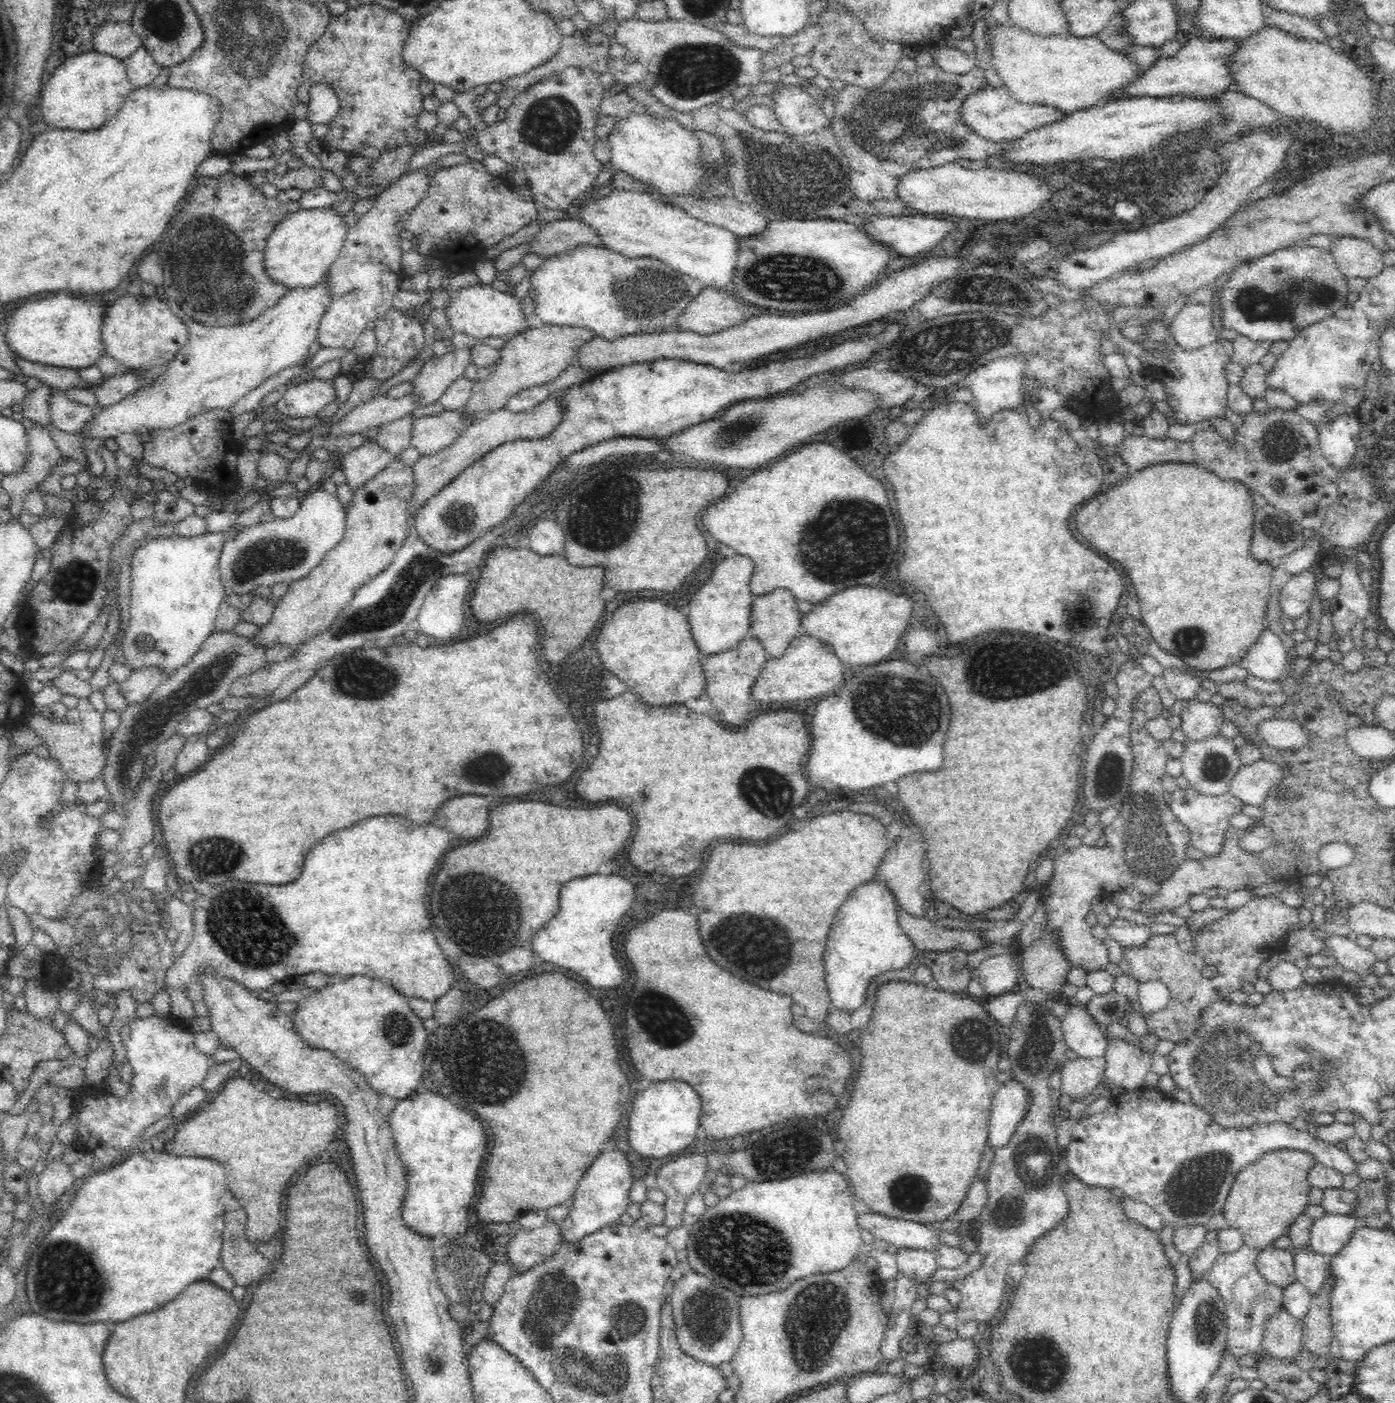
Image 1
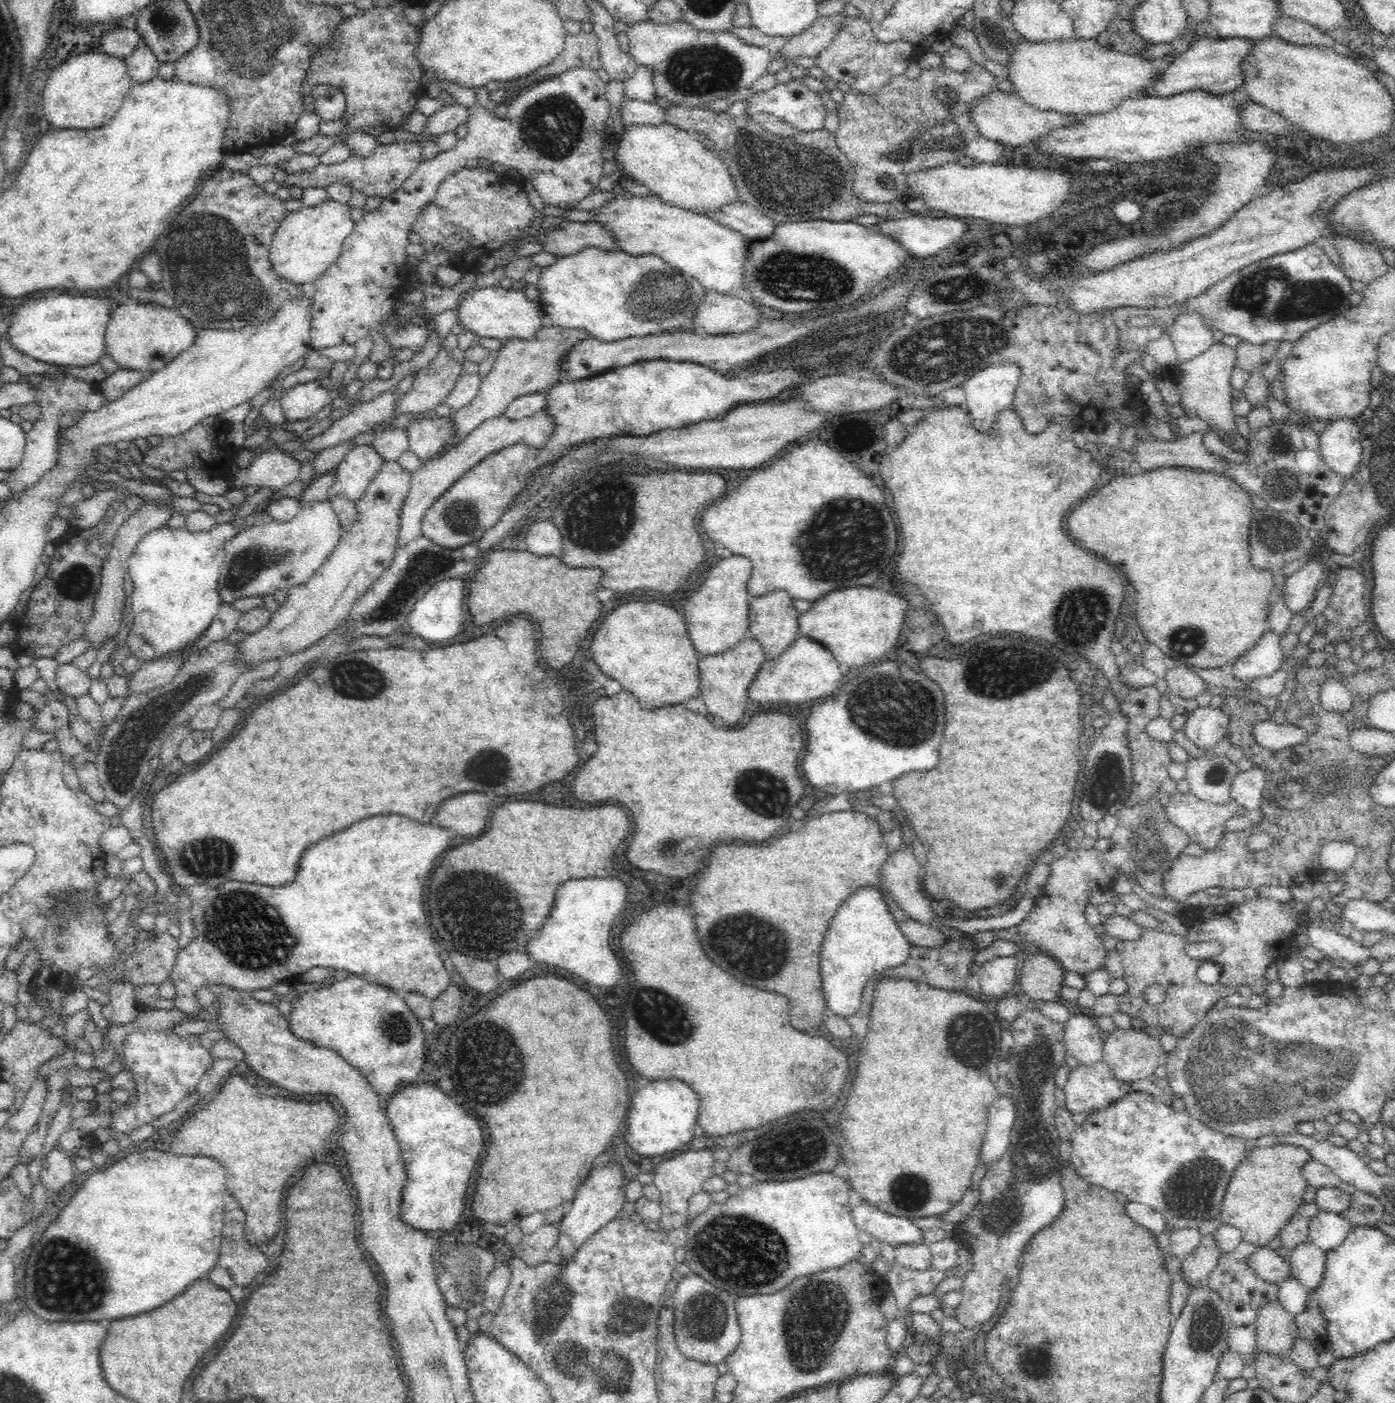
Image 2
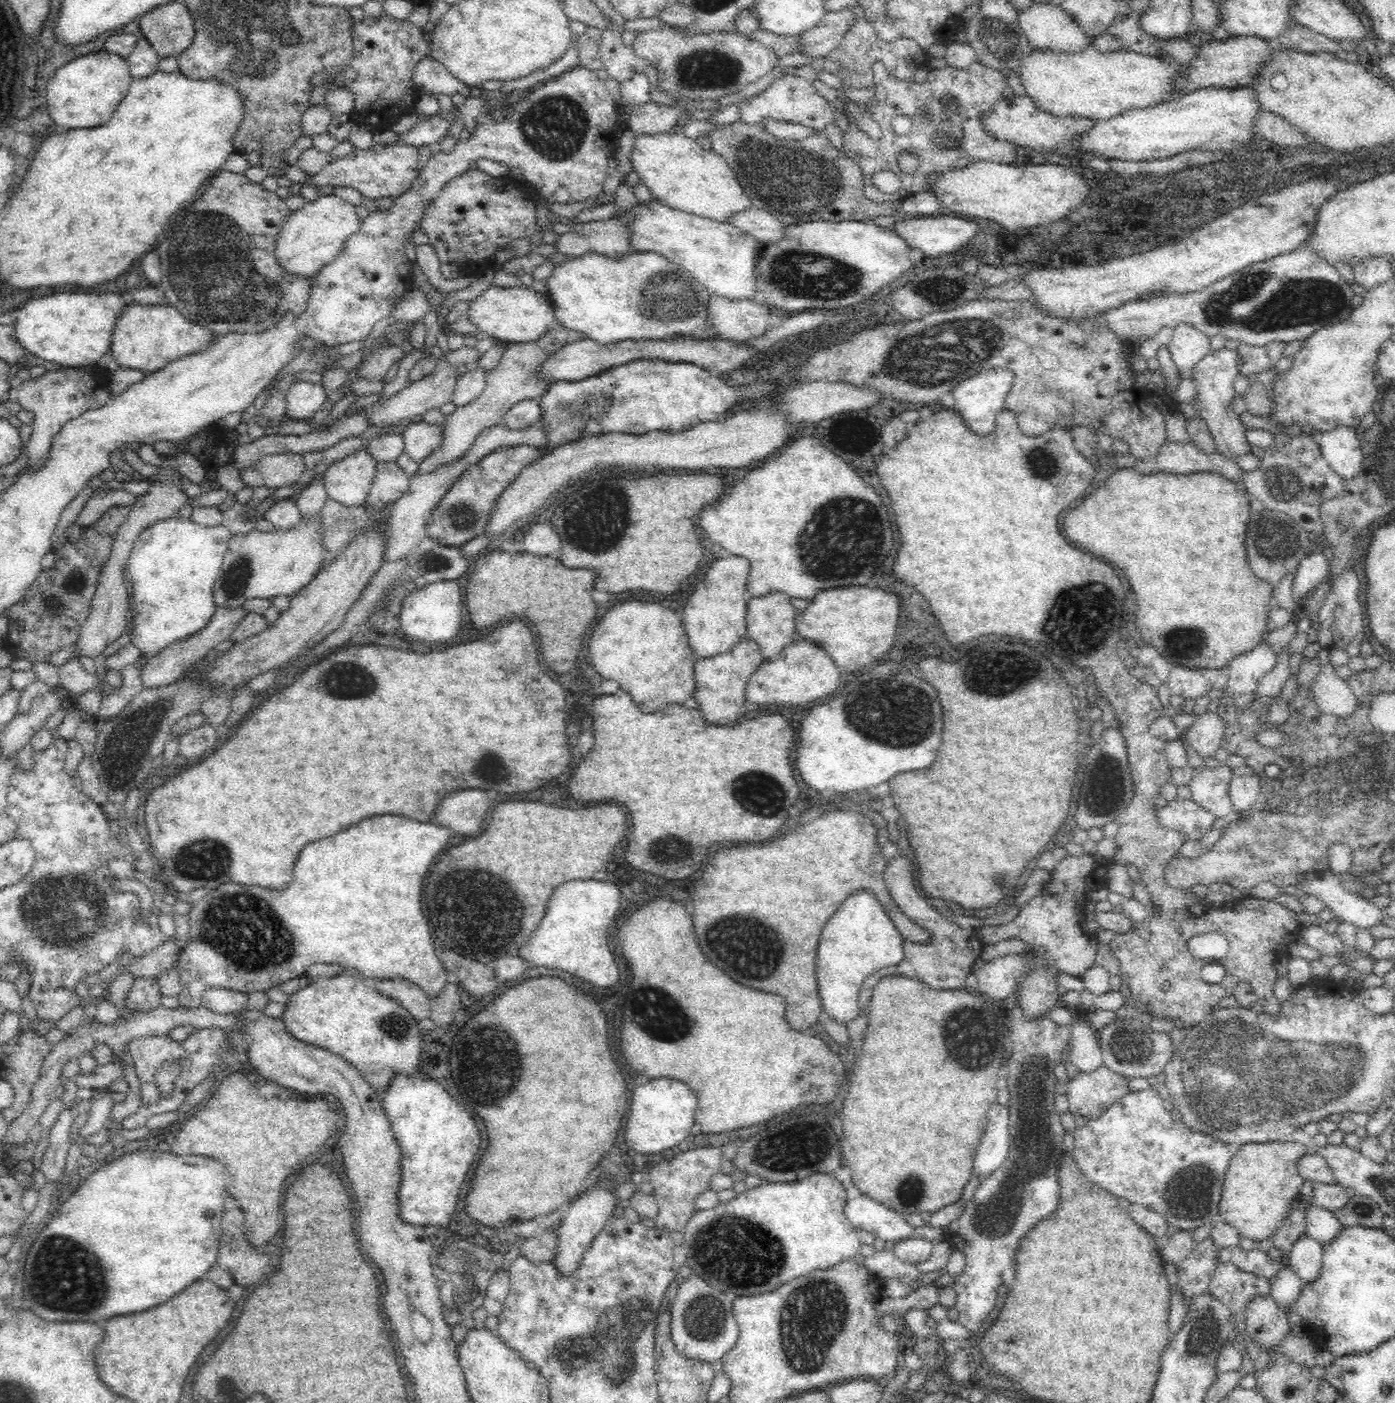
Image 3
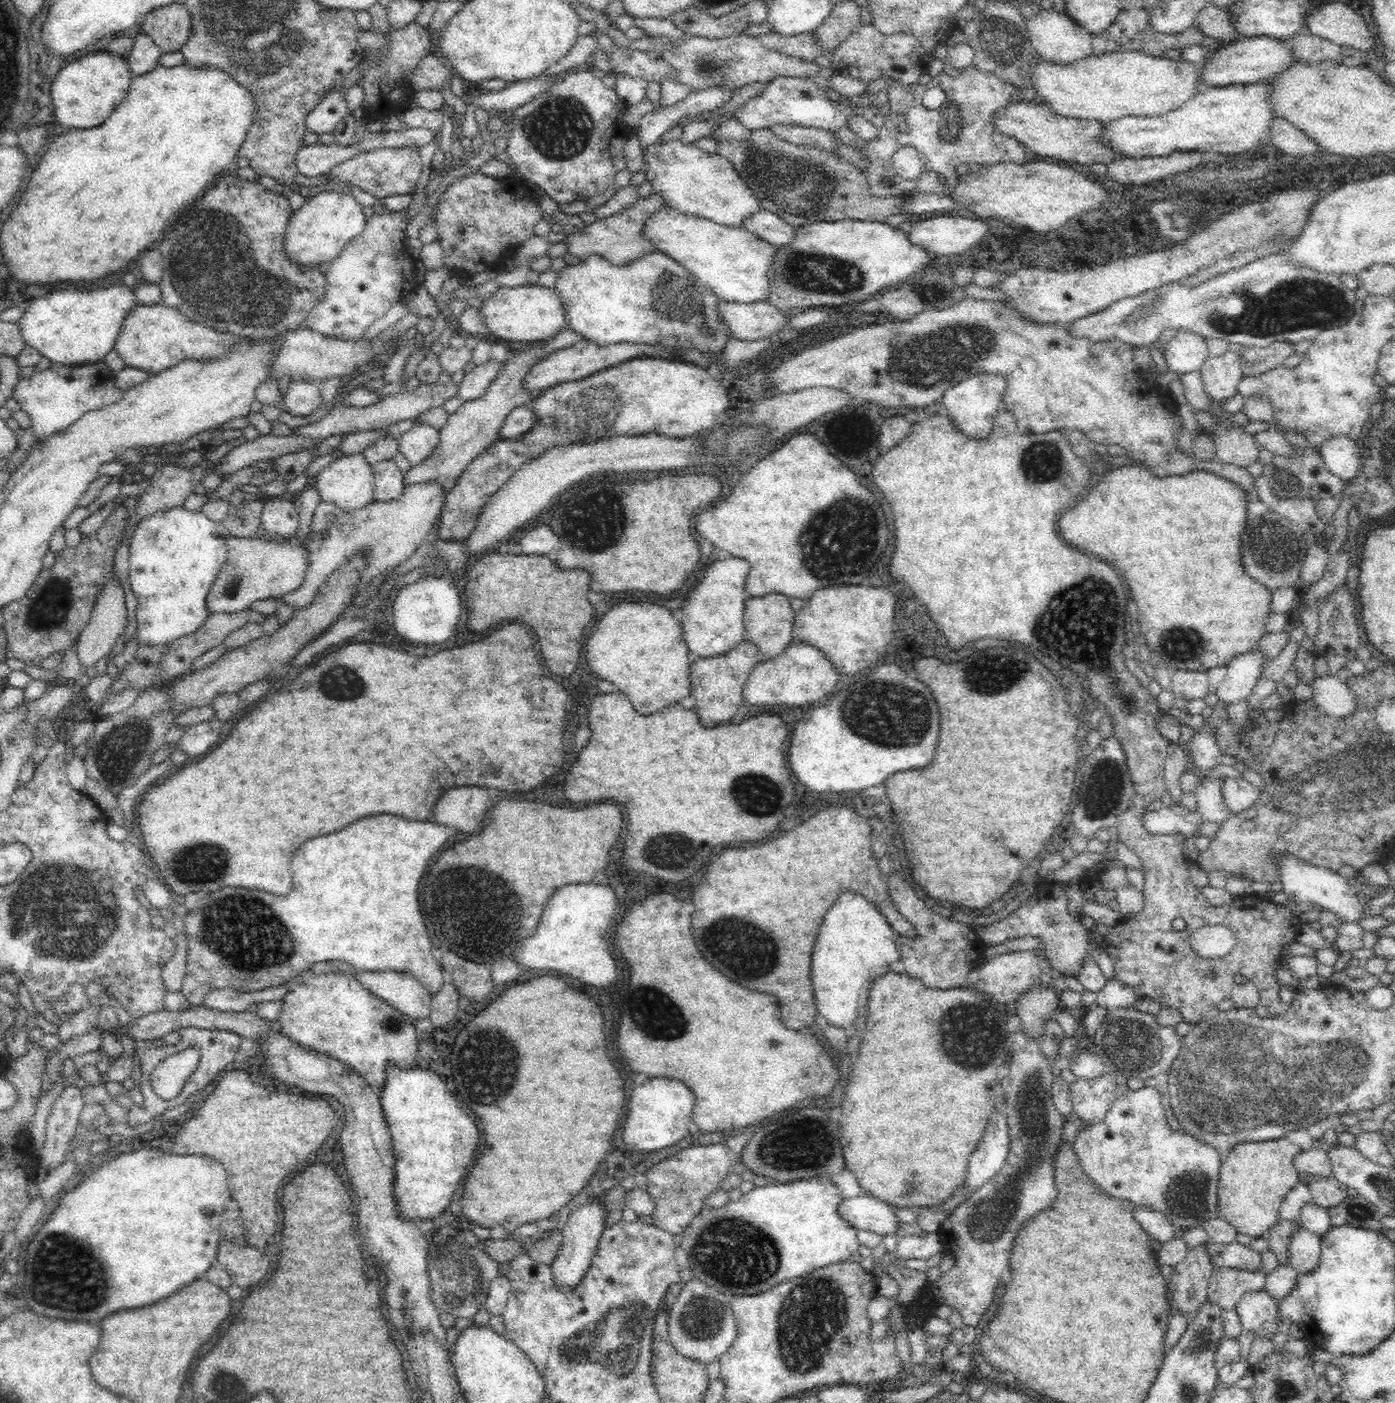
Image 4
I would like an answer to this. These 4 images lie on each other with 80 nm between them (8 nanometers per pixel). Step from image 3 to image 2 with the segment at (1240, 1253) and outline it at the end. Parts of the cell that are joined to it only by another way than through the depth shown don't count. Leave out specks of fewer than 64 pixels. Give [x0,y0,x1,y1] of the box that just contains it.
[1246,1246,1291,1284]

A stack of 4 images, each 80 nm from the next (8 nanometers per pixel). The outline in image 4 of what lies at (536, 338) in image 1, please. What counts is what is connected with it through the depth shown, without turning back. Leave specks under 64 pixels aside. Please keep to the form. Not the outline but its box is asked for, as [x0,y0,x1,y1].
[404,328,584,495]

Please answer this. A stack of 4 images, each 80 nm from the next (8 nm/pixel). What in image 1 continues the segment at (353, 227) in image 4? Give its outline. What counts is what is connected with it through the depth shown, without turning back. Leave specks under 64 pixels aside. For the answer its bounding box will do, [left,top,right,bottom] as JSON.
[264,206,349,289]

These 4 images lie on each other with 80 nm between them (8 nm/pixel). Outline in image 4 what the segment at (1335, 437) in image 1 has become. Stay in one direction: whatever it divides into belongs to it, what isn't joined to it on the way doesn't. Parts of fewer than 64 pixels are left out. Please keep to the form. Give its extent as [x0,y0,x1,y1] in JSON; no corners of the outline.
[1319,436,1362,483]

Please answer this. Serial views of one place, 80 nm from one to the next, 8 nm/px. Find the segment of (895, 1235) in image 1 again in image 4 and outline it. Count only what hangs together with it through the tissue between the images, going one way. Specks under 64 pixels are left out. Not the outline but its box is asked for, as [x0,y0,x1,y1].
[838,1194,899,1236]

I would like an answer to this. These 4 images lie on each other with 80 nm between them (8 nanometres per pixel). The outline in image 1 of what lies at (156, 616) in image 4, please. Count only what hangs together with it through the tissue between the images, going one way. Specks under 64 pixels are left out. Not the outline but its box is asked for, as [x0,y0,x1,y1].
[121,523,242,676]

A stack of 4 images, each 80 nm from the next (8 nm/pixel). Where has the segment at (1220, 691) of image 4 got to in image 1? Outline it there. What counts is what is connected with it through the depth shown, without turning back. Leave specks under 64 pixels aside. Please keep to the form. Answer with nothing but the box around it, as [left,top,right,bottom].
[1238,628,1286,680]

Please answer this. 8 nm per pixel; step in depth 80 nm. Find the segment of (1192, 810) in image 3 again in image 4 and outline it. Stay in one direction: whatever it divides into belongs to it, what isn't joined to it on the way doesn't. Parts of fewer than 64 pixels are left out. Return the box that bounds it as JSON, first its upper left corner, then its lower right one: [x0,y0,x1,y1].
[1142,804,1203,837]

